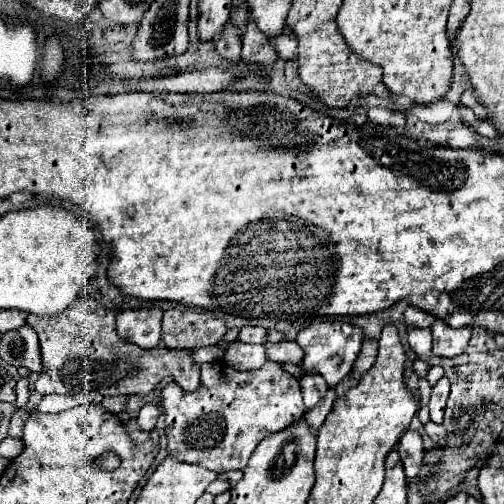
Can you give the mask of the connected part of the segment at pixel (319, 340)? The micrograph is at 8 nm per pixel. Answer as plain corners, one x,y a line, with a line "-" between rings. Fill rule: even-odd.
313,323
309,327
305,327
299,335
297,335
297,343
305,349
305,359
303,359
303,367
307,371
317,371
323,375
323,379
327,381
329,387
335,387
345,375
349,375
349,371
353,369
353,363
361,351
361,343
363,343
363,333
359,327
349,325
349,323

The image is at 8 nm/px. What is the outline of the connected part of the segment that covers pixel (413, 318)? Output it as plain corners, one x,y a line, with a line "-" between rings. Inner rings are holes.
409,307
405,311
405,323
407,325
413,325
413,327
431,327
435,321
435,315
427,313
427,311
421,311
417,307

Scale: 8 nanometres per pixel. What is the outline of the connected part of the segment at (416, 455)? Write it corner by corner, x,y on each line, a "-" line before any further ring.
407,431
397,445
397,453
401,455
407,481
411,483
419,475
419,467
423,463
423,455
425,455
421,435
417,431

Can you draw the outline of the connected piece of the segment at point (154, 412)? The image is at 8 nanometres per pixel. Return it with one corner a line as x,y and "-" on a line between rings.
145,403
145,407
139,411
137,425
143,431
151,431
155,427
155,423
157,423
157,417
159,417
159,405
157,403

